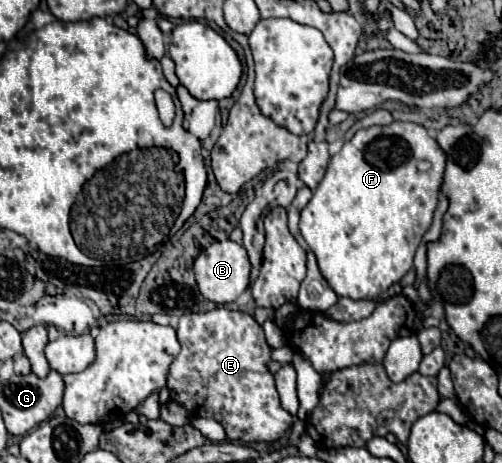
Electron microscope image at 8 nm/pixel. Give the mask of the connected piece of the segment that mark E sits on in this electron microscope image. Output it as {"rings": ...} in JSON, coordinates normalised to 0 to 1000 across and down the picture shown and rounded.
{"rings":[[[432,663],[408,676],[376,676],[357,689],[353,728],[361,741],[361,762],[341,784],[333,810],[341,866],[357,870],[388,901],[412,901],[440,914],[456,952],[540,957],[552,952],[580,922],[584,901],[560,879],[560,862],[548,836],[548,810],[536,801],[540,749],[528,737],[524,706],[496,676],[460,672],[448,663]]]}

